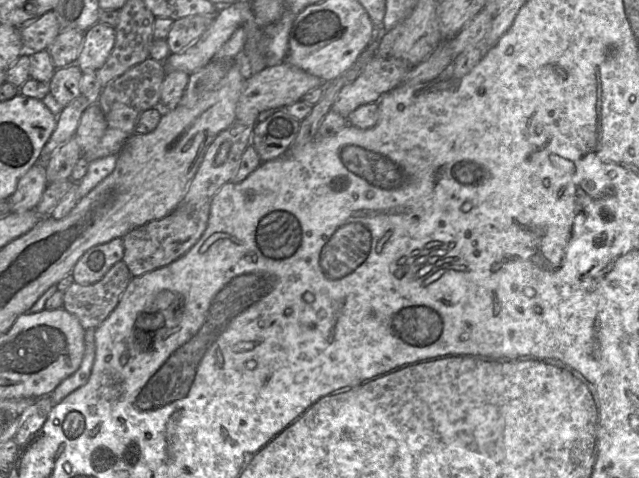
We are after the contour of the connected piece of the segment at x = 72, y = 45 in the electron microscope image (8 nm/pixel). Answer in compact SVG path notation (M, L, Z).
M76 29L61 30L46 49L56 69L76 64L84 41L84 32Z

